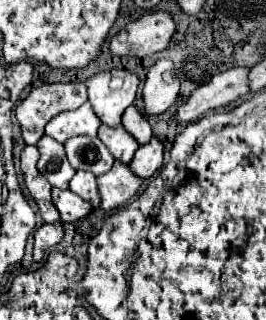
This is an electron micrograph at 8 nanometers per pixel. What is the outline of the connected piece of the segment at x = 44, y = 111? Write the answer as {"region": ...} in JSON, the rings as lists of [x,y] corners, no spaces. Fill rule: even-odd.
{"region":[[[45,83],[35,87],[17,107],[17,121],[27,145],[37,145],[45,125],[61,111],[71,111],[87,101],[85,83]]]}

